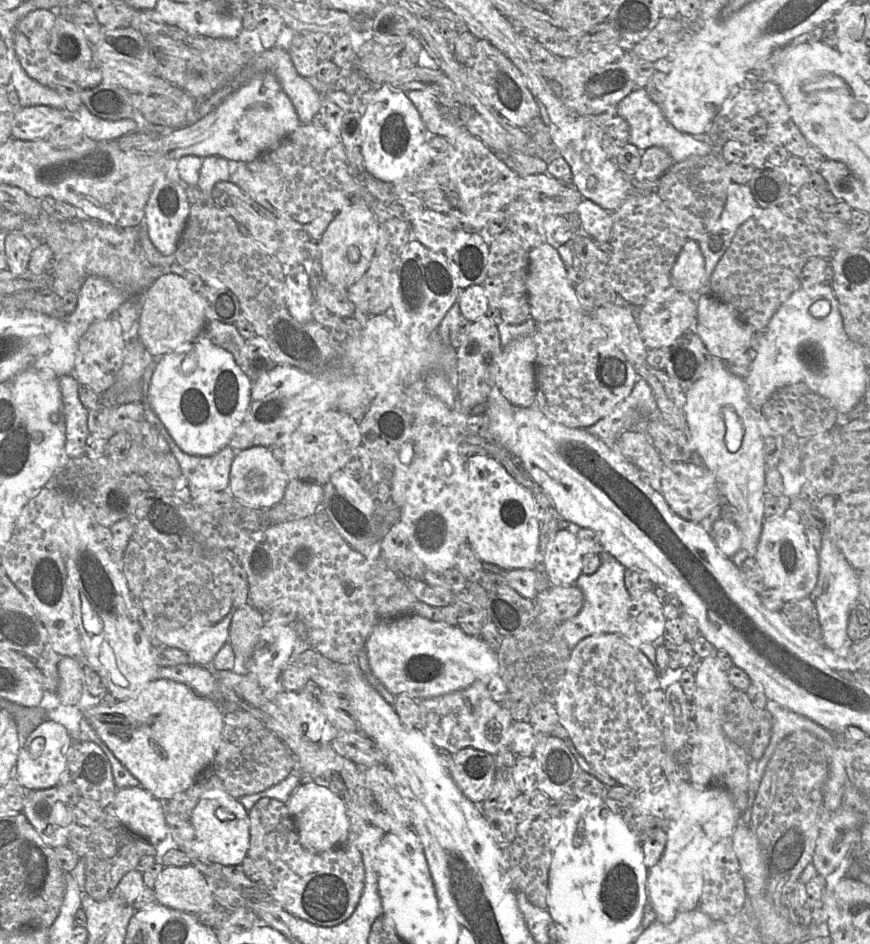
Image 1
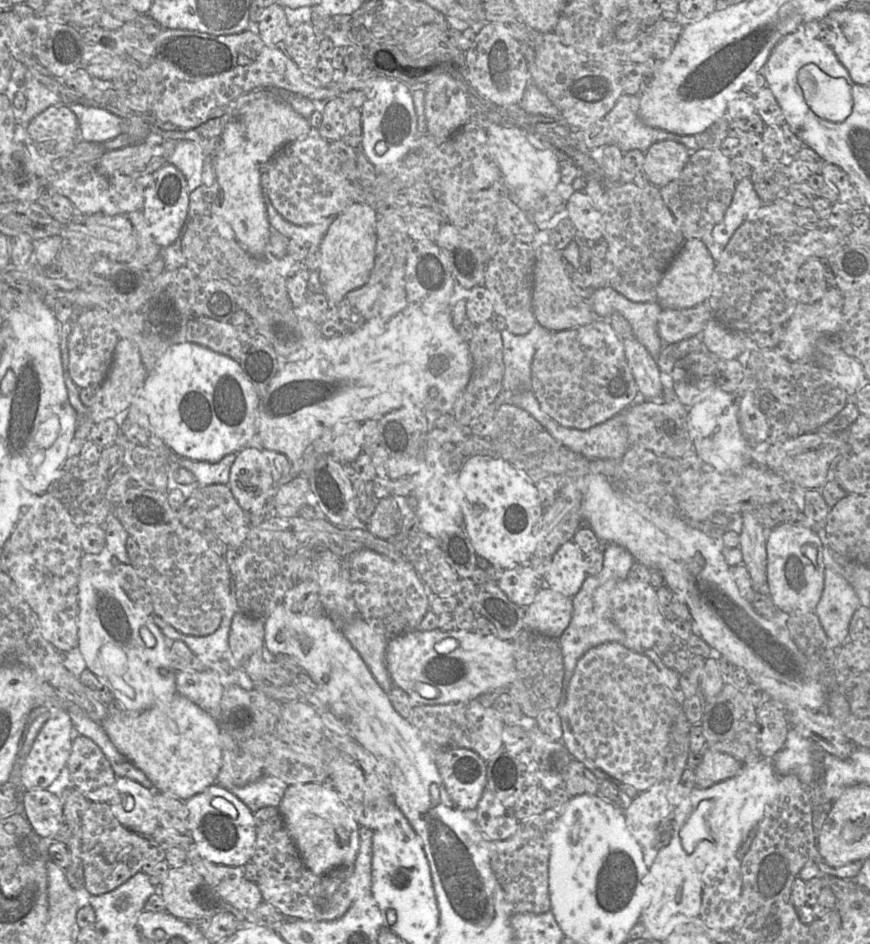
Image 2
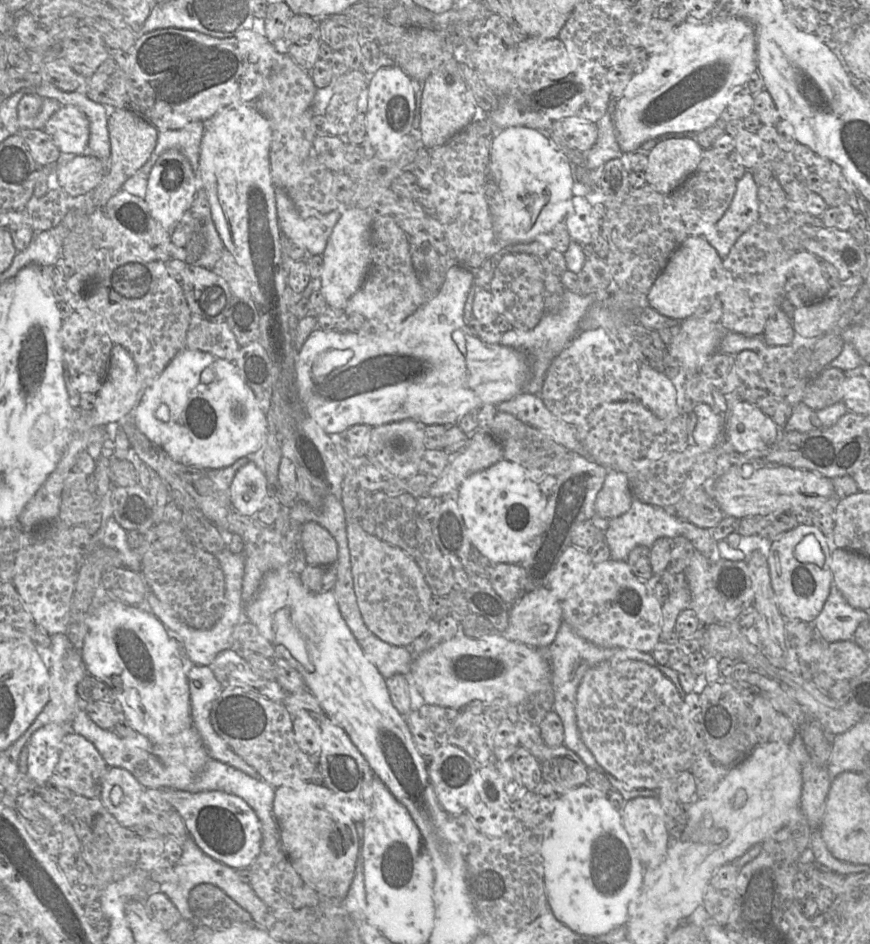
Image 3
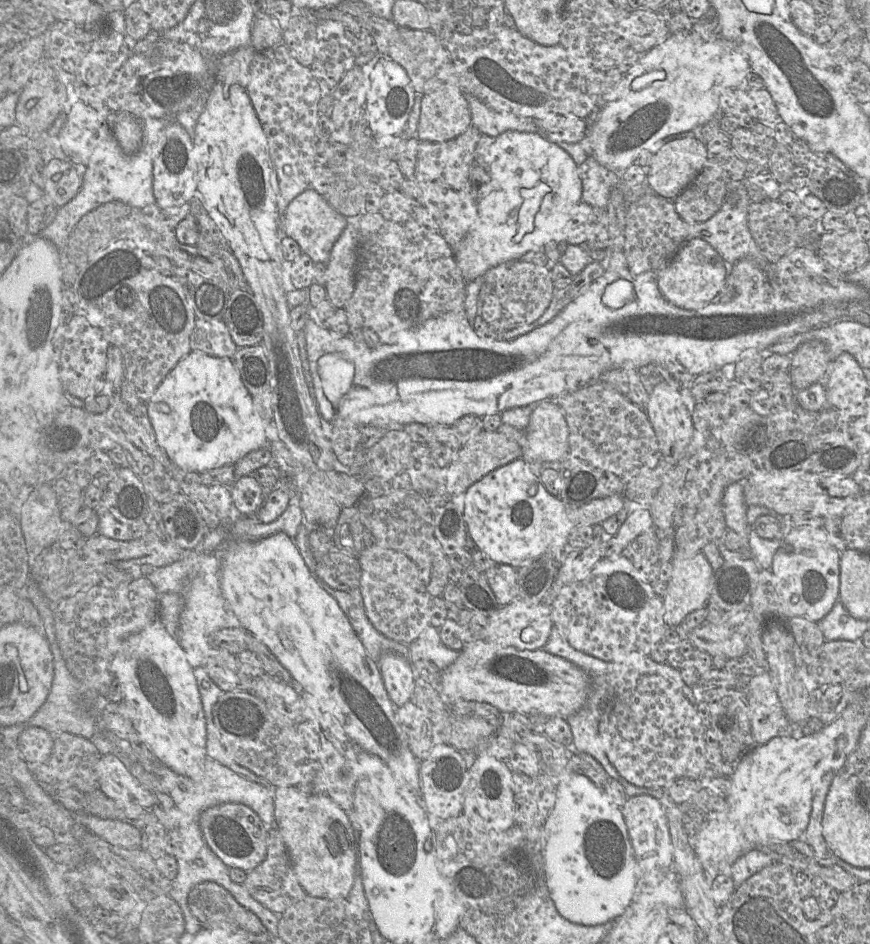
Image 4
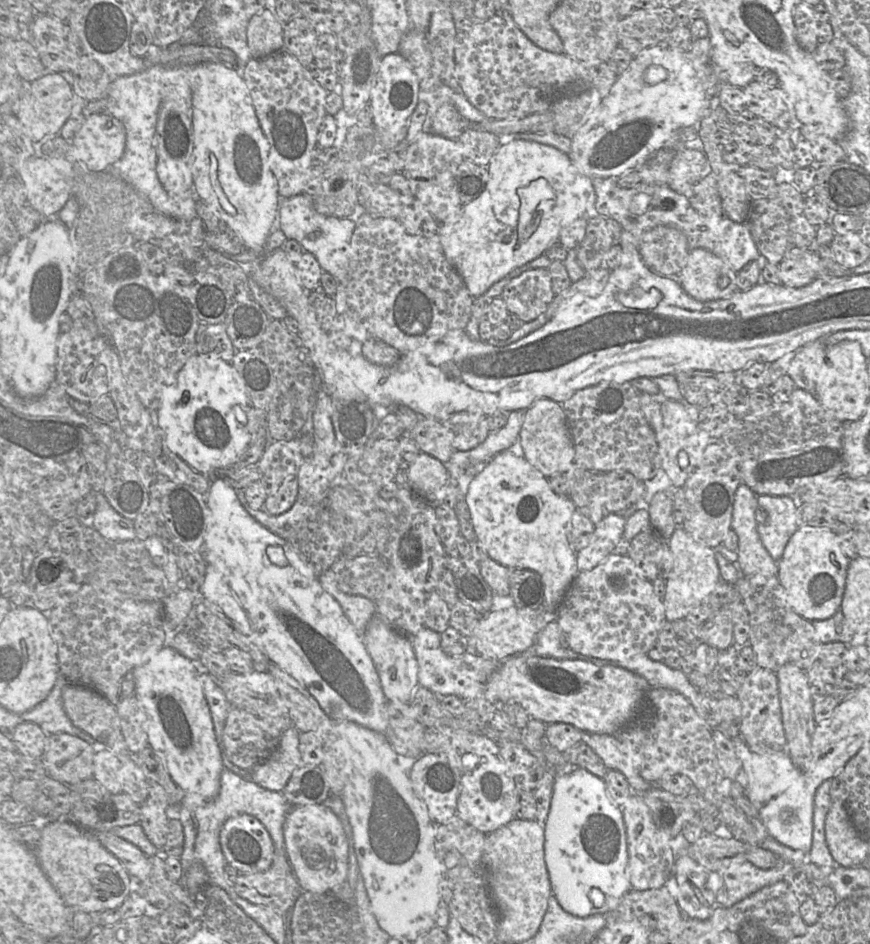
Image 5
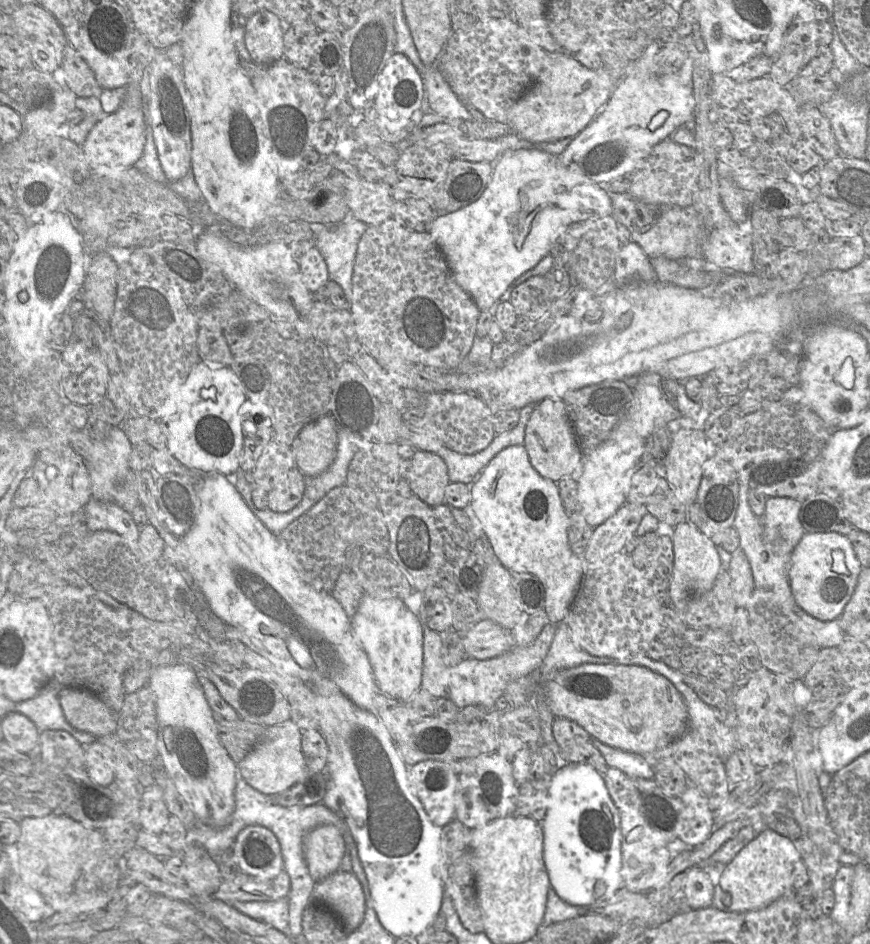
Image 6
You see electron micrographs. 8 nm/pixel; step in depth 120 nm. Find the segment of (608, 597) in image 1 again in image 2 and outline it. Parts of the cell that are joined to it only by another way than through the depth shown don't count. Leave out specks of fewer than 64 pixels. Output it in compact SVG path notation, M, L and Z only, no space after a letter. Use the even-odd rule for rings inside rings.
M614 543L603 544L603 564L601 570L596 575L587 575L581 588L571 597L572 616L570 622L562 634L557 638L564 663L564 694L578 660L586 651L603 643L618 642L626 648L639 652L649 658L658 667L663 675L663 681L671 689L676 698L676 694L680 690L680 674L674 669L666 667L654 648L642 649L636 646L610 619L609 592L617 583L627 578L628 571L634 561L632 555L625 548Z

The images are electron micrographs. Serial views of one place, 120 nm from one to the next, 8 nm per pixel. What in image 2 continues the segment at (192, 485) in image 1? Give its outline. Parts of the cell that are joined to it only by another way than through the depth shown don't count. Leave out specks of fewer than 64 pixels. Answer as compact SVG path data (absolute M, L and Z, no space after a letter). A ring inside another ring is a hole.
M162 439L160 441L175 456L179 466L192 472L198 486L208 486L212 484L224 484L229 486L230 471L236 459L236 453L228 454L216 463L194 461L176 455Z

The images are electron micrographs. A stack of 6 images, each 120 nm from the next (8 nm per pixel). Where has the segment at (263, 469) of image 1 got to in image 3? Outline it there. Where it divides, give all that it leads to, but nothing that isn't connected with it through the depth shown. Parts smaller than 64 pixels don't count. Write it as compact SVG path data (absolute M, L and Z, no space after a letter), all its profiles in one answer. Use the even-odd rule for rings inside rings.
M250 460L235 474L228 490L232 510L244 516L254 517L268 496L263 473Z

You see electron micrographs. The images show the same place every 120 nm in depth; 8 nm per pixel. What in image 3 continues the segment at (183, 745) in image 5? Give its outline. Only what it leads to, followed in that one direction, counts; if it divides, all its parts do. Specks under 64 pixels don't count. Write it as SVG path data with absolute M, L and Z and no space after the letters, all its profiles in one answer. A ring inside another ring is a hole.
M116 600L102 602L87 616L82 659L87 673L113 690L119 709L143 738L161 741L176 735L192 723L187 672L194 664L182 653L178 641L172 637L172 632L148 608L129 606Z

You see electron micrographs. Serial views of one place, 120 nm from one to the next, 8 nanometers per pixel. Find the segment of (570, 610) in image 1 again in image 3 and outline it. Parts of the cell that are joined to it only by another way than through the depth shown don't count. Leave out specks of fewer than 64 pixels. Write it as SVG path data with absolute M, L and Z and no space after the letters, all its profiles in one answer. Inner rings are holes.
M539 587L510 605L508 626L502 634L530 647L547 649L562 622L561 602L547 587Z

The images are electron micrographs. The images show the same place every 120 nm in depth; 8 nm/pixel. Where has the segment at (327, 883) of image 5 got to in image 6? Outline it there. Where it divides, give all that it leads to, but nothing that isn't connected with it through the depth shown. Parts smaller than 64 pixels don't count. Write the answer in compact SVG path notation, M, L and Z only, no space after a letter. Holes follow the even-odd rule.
M320 825L305 837L304 857L315 882L339 870L344 852L342 832L334 825Z

